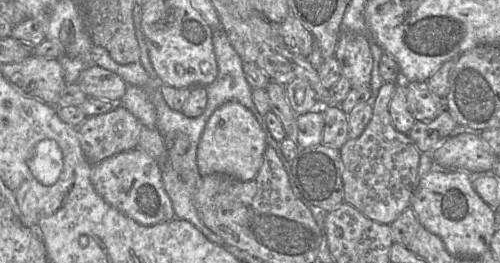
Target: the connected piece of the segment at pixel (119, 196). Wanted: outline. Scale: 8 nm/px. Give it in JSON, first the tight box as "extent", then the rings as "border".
{"extent":[91,147,175,226],"border":[[[138,147],[93,165],[91,181],[105,202],[137,224],[152,226],[175,218],[170,198],[162,183],[159,164]]]}

